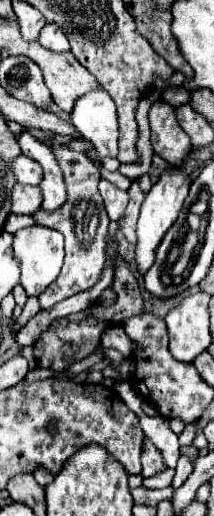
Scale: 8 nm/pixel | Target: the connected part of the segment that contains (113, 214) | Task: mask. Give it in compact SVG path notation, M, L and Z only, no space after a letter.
M106 179L100 181L100 195L104 199L104 205L106 205L106 211L108 211L108 217L110 221L118 221L126 209L126 191L114 187L112 183L108 183Z

